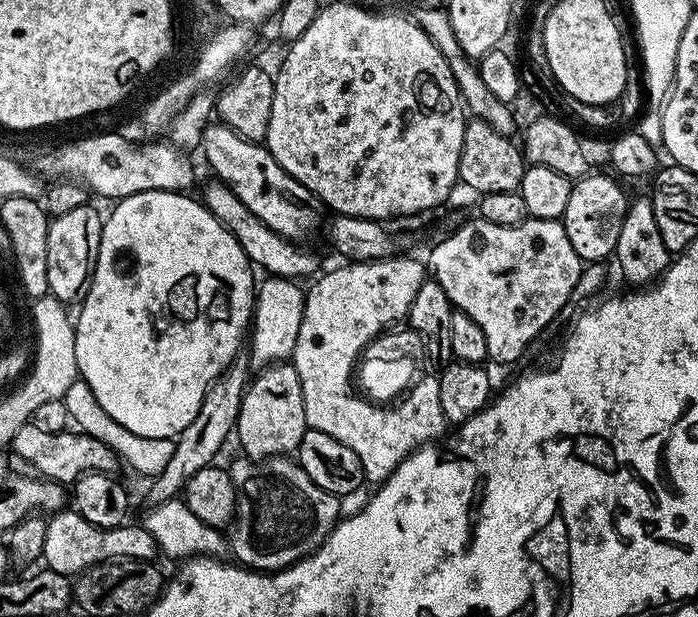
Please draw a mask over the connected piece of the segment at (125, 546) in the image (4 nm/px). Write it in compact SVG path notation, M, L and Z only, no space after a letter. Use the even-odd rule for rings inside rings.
M61 510L53 512L47 517L45 526L45 546L43 550L42 560L48 564L47 567L53 572L62 574L63 576L72 578L77 574L92 568L95 564L101 564L107 560L125 560L132 558L134 560L150 560L155 561L158 556L156 539L148 533L147 527L140 528L133 522L125 522L119 528L99 528L90 522L86 522L86 518L82 518L80 513L75 510Z

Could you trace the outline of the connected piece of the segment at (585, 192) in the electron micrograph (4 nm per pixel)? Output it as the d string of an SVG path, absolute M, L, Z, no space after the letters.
M589 174L577 179L562 217L566 238L570 238L570 246L574 246L584 262L604 262L607 256L609 259L615 253L618 234L622 231L622 218L630 203L629 197L624 197L623 190L615 184L617 181L608 176Z

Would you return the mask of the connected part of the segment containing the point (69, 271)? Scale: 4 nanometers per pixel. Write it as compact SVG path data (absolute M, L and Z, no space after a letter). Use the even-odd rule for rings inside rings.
M91 203L78 206L78 210L70 210L66 214L55 217L48 225L48 249L46 250L48 290L65 306L83 304L90 290L105 222L102 212L100 216L99 210L92 207Z

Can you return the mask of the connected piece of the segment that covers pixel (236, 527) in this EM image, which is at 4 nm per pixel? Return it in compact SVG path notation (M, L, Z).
M291 455L272 456L257 468L260 469L245 478L242 495L236 501L236 515L230 521L230 552L243 567L261 572L276 572L279 568L297 564L302 558L320 549L324 539L336 529L342 519L342 500L319 488Z

